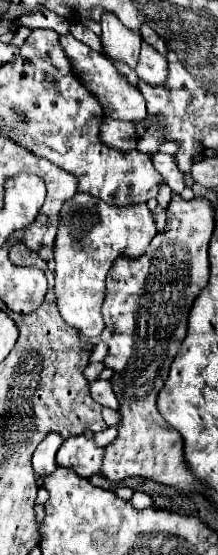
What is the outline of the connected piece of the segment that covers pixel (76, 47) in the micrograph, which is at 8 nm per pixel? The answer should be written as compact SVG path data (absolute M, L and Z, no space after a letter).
M65 34L65 36L59 36L59 42L61 42L61 48L65 50L67 58L71 60L73 64L73 70L79 74L81 80L85 80L85 86L89 90L93 90L93 94L97 96L97 100L101 102L105 114L113 120L131 120L131 122L141 122L145 116L147 116L147 110L145 110L145 98L141 96L139 90L133 90L133 86L129 86L125 82L125 78L117 76L115 70L113 70L113 64L109 60L103 58L103 54L91 50L87 44L79 42L77 38L73 38L71 34Z

